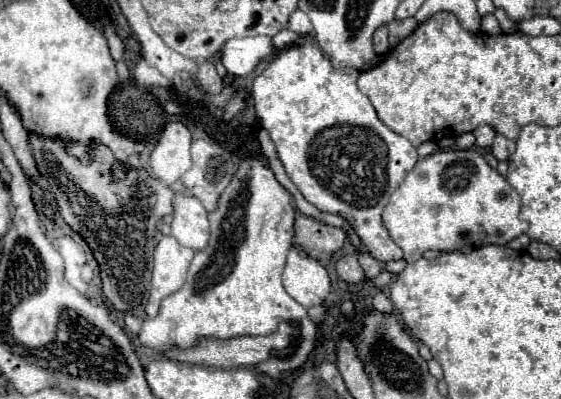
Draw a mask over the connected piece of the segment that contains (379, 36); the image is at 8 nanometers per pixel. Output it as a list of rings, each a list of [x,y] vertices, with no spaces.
[[[379,27],[373,35],[373,49],[377,55],[385,55],[389,51],[389,43],[387,43],[387,27]]]

